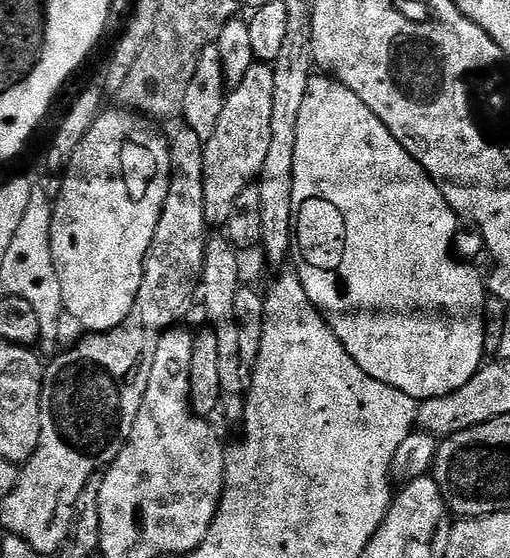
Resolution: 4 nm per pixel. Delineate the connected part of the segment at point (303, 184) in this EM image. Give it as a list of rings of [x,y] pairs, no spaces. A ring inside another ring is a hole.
[[[312,75],[309,91],[305,91],[301,116],[297,118],[297,151],[293,154],[293,211],[293,249],[296,254],[299,252],[294,268],[305,287],[305,295],[309,295],[311,302],[326,314],[327,324],[345,351],[353,355],[353,359],[365,372],[381,383],[389,383],[389,387],[397,387],[397,391],[405,391],[405,395],[415,398],[419,403],[449,395],[473,379],[473,375],[484,364],[483,349],[488,348],[485,314],[489,294],[484,274],[479,274],[473,266],[463,261],[451,258],[451,244],[455,241],[455,232],[461,228],[461,222],[421,163],[417,163],[417,159],[405,151],[389,127],[385,127],[385,123],[381,123],[381,119],[377,119],[377,115],[373,115],[373,111],[369,111],[369,107],[365,107],[365,103],[361,103],[353,91],[349,91],[349,87],[331,75]]]

